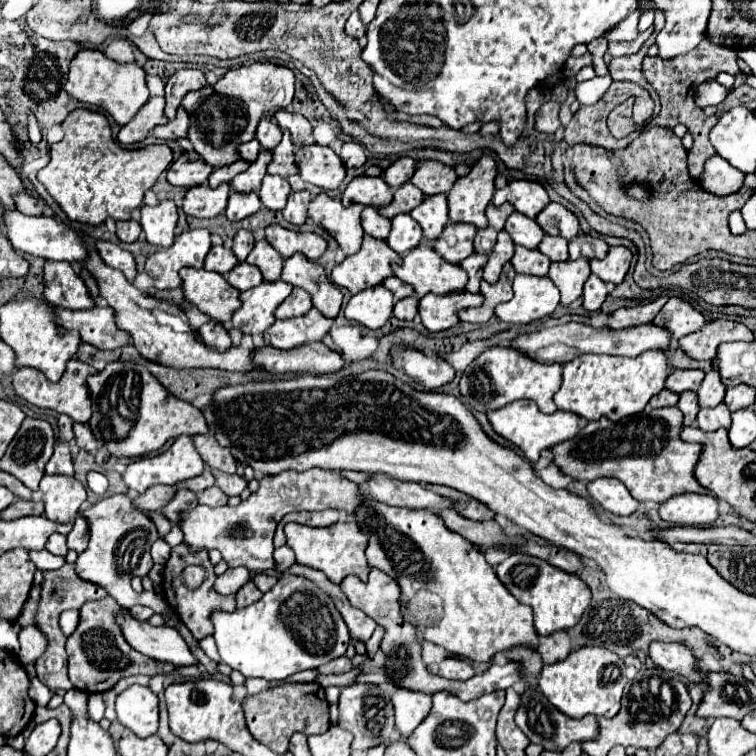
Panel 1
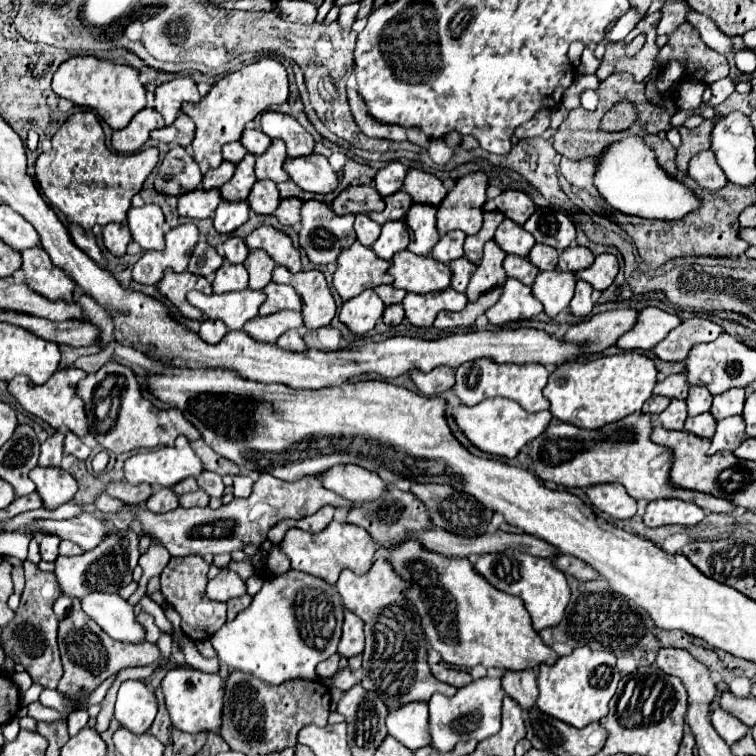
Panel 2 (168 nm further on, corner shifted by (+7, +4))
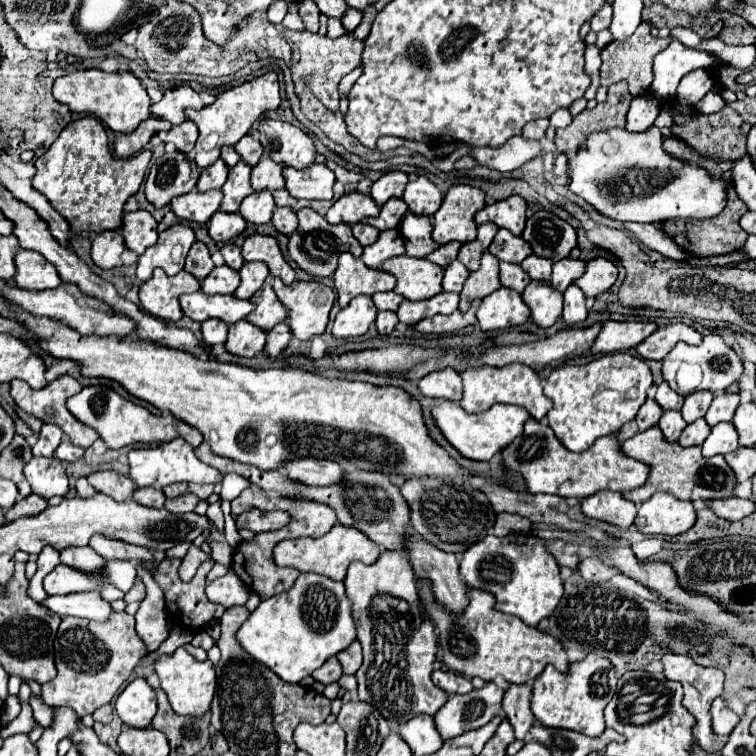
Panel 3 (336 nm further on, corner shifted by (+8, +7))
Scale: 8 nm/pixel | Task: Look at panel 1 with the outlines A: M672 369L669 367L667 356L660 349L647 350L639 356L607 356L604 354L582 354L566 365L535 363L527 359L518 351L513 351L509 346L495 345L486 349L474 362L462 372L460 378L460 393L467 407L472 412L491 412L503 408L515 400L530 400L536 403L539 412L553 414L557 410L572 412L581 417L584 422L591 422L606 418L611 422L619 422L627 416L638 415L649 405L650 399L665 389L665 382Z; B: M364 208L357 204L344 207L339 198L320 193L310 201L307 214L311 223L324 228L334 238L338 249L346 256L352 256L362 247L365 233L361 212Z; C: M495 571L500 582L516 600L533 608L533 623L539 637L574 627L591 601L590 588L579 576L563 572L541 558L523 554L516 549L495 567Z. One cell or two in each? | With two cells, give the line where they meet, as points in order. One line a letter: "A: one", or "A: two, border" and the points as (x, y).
A: two, border (563, 365), (560, 385), (552, 397), (553, 403), (558, 409)
B: one
C: one

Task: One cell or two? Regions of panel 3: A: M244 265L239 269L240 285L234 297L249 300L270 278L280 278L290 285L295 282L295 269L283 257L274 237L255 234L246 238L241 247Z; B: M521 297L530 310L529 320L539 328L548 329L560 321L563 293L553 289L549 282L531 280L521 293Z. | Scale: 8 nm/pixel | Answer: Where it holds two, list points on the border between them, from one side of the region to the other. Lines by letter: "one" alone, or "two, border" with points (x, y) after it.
A: two, border (245, 262), (260, 260), (268, 269), (270, 277)
B: one

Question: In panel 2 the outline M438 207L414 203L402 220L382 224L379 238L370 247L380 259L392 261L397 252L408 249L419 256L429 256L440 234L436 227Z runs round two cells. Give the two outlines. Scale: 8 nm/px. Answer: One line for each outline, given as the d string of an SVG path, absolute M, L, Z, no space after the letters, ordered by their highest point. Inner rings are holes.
M414 203L410 206L404 222L410 231L411 241L408 250L419 256L429 256L440 234L436 227L438 207L428 204Z
M404 219L388 220L382 224L379 238L370 247L380 259L392 261L397 252L408 249L410 241L410 231Z

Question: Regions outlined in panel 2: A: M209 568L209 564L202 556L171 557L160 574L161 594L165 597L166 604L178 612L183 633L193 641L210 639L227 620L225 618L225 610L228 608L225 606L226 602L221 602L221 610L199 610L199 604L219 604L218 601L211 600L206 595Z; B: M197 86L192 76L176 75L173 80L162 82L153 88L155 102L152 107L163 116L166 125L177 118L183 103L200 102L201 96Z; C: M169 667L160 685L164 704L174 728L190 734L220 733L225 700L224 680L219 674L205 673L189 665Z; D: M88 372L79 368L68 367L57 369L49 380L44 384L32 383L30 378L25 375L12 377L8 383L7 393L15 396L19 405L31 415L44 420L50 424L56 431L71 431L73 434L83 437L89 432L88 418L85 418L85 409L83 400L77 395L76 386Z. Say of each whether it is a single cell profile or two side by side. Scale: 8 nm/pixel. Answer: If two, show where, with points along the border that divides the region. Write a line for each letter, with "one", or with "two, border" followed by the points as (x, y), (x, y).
A: one
B: one
C: one
D: one

